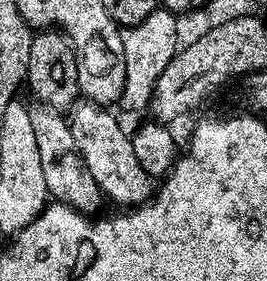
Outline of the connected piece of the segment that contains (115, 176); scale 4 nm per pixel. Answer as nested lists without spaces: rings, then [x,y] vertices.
[[[80,101],[70,111],[69,123],[73,140],[80,150],[85,164],[89,166],[93,178],[102,190],[104,199],[116,202],[119,206],[138,208],[153,198],[153,179],[141,168],[137,152],[133,152],[131,134],[123,131],[123,126],[111,115],[110,109],[97,106],[94,102]]]

